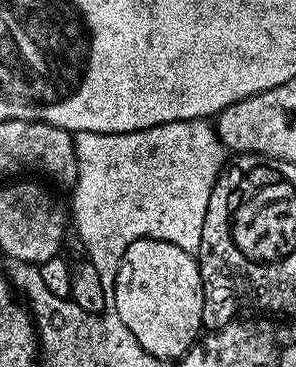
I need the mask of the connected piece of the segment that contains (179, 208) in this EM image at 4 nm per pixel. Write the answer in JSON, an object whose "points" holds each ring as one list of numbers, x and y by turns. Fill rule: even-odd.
{"points":[[208,119,204,120,180,120,170,124,160,124,154,128,148,128,142,132,116,132,115,134,103,134,102,132,79,132,74,135,73,145,77,155,77,183,72,185,73,212,71,208,71,224,77,227,81,240,85,243,84,255,99,272,102,282,106,286,113,286,116,282,117,268,124,258,124,252,136,240,151,239,162,240,181,247,184,251,195,254,201,245,203,238,203,218,207,218,207,202,211,198,211,190,219,178,221,169,227,163,227,149,221,145,217,136,216,127]]}

